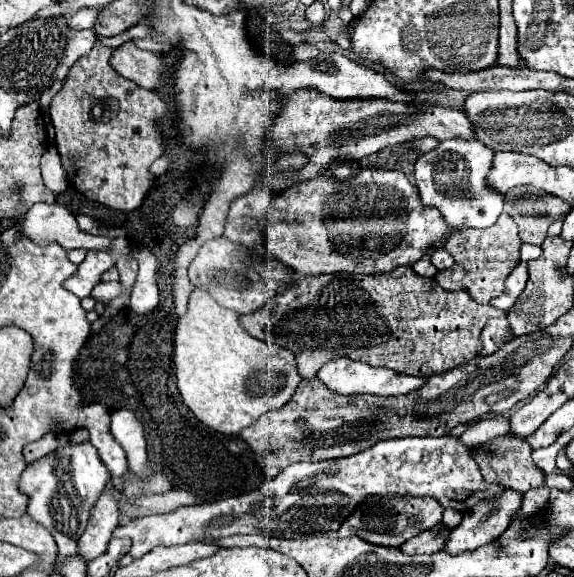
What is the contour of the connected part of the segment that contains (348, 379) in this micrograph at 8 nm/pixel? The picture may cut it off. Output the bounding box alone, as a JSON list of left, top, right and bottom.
[317,359,427,395]

